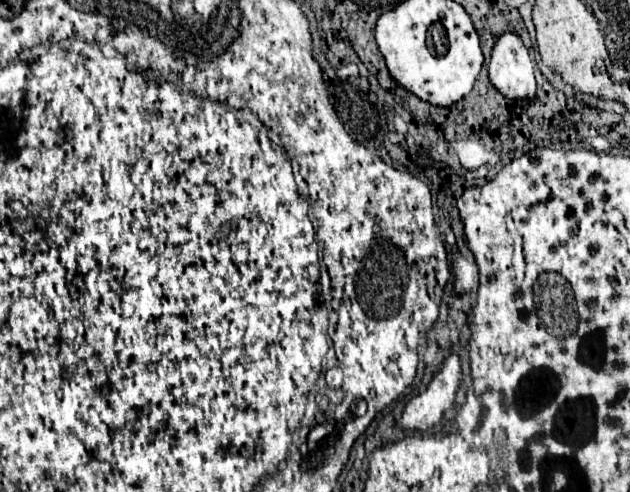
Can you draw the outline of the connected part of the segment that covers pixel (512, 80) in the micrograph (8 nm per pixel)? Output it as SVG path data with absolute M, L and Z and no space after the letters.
M504 32L498 36L488 64L488 78L506 98L534 98L534 68L518 34Z

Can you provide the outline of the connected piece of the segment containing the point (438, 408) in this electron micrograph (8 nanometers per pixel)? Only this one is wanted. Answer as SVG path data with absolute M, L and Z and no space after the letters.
M448 356L440 366L438 374L430 382L424 394L416 396L404 408L400 418L400 428L404 430L428 430L440 422L442 414L452 406L456 388L460 384L460 360L458 356Z

